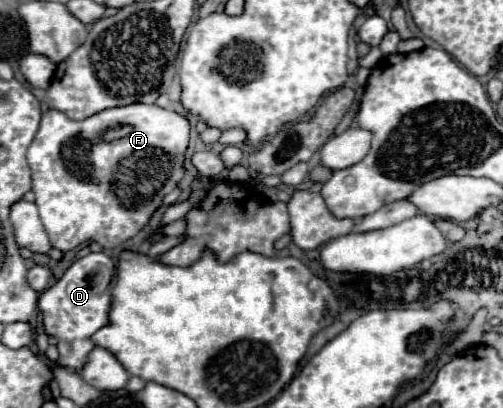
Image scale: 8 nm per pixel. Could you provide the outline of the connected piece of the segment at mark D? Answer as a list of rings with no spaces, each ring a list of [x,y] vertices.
[[[99,252],[99,254],[87,254],[85,258],[75,260],[63,278],[49,290],[45,290],[39,298],[39,310],[43,312],[43,324],[45,332],[49,336],[55,336],[57,348],[59,348],[59,364],[67,368],[81,368],[87,354],[95,348],[91,342],[91,336],[107,324],[107,312],[111,306],[111,294],[109,288],[111,280],[115,276],[115,262]]]

